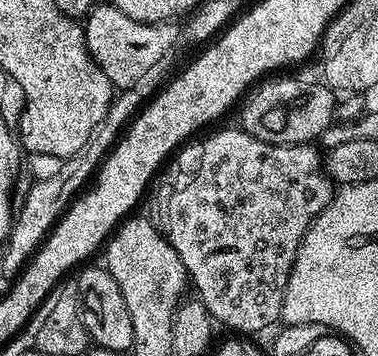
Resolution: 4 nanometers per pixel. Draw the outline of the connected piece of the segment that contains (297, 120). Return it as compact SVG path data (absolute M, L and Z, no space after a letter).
M278 78L263 79L241 101L241 128L252 134L252 138L260 138L269 144L309 144L317 141L322 131L336 120L334 89L317 79L316 81L274 79Z

